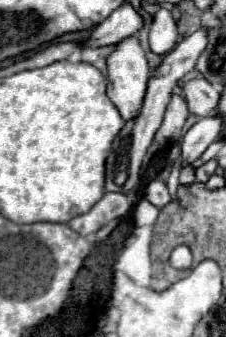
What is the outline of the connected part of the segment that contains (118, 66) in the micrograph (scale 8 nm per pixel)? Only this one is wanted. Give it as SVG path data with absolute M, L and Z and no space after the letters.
M135 36L121 40L117 48L107 56L107 96L117 106L123 120L131 120L139 114L143 106L143 96L147 90L149 76L151 76L151 68L147 64L147 56Z

